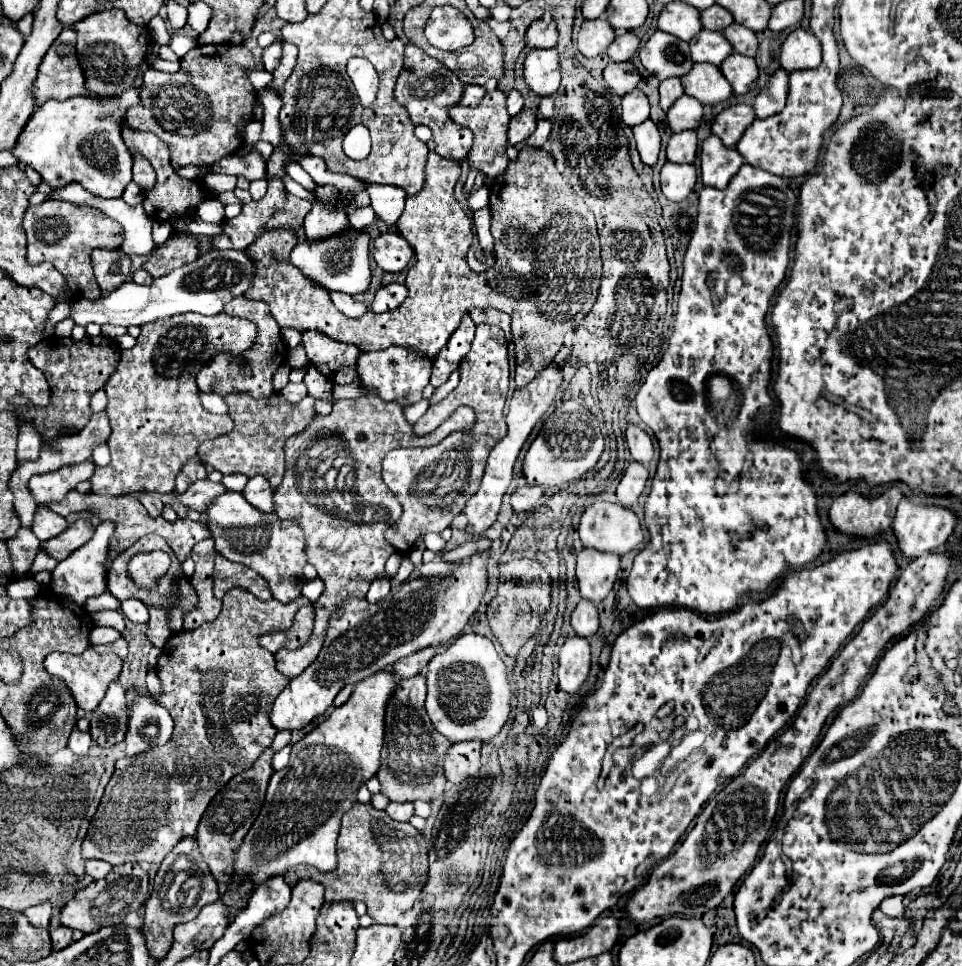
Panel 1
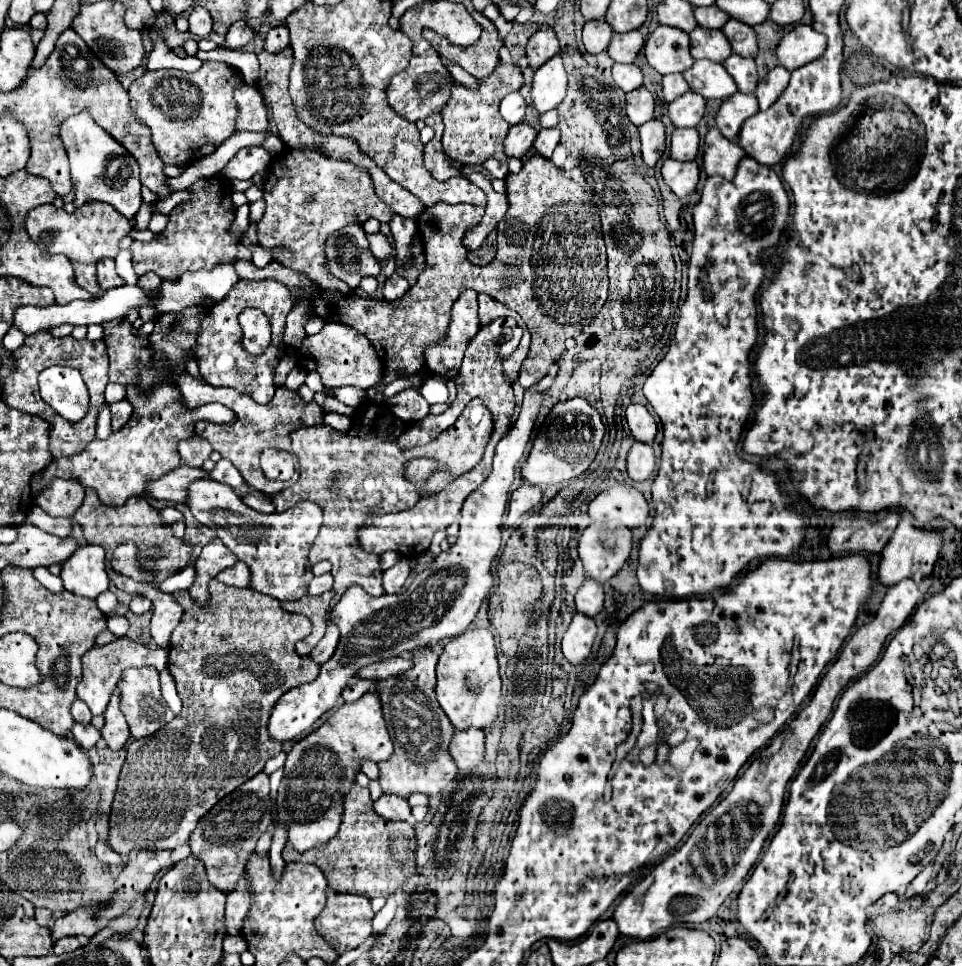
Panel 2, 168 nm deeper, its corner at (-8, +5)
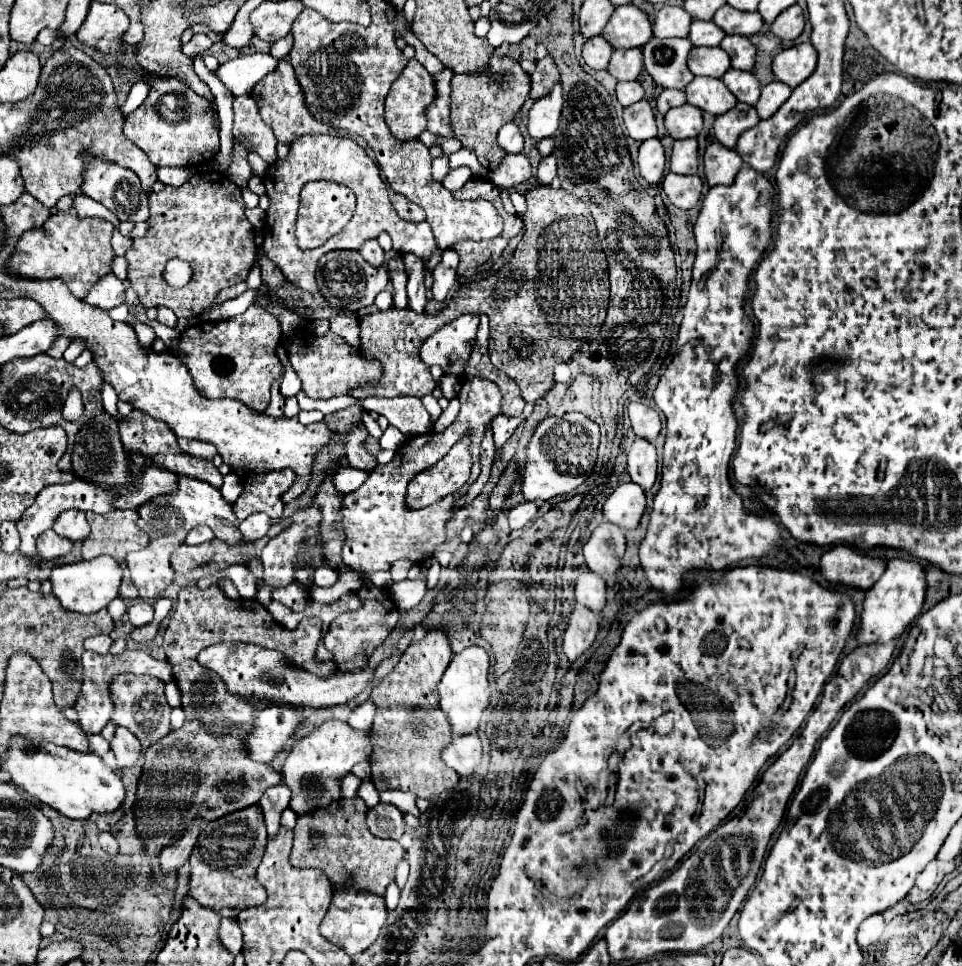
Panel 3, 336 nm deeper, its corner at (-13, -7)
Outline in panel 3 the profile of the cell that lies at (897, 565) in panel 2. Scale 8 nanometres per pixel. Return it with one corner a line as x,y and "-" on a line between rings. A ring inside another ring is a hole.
891,560
885,568
885,574
865,594
861,622
857,628
857,644
889,644
901,636
905,628
919,616
925,600
925,590
925,570
917,560

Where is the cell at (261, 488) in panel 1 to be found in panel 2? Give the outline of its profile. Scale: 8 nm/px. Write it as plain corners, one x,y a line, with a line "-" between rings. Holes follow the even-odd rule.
258,490
248,492
248,494
244,496
244,502
246,502
250,508
254,508
254,510
258,510
258,512
264,512
264,514
270,514
270,512
276,510
274,504
272,504
272,498
266,496
264,492
258,492

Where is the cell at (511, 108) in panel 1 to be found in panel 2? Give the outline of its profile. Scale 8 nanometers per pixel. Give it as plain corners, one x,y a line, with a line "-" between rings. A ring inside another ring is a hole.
512,92
500,102
500,114
508,124
522,122
524,120
524,110
526,110
526,102
524,102
520,92

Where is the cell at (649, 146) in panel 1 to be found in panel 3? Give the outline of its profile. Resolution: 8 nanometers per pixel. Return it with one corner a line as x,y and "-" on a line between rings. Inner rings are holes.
649,138
641,142
637,164
639,164
641,178
645,178
649,184
661,182
665,170
665,152
659,138

